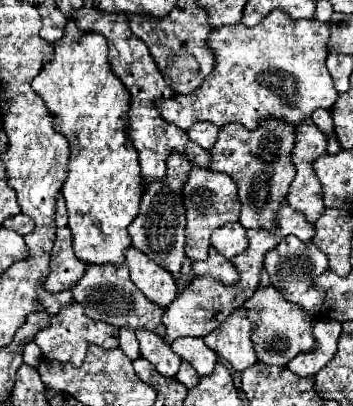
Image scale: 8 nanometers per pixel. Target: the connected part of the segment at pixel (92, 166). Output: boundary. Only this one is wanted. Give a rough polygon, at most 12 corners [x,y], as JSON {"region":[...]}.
{"region":[[70,19],[32,81],[70,145],[74,253],[124,263],[144,189],[106,39]]}

